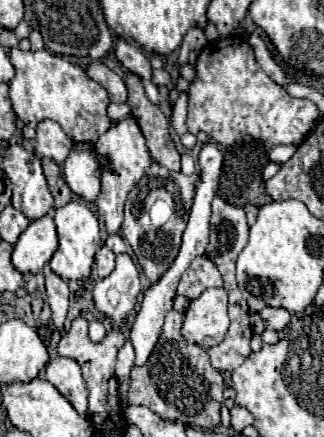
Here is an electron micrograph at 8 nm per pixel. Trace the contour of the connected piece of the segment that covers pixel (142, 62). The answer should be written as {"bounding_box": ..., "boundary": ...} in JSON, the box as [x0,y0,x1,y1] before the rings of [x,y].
{"bounding_box":[115,38,151,80],"boundary":[[[123,38],[117,40],[115,44],[115,56],[117,60],[133,74],[139,74],[141,78],[147,78],[151,80],[151,64],[149,64],[149,58],[143,54],[143,50]]]}

